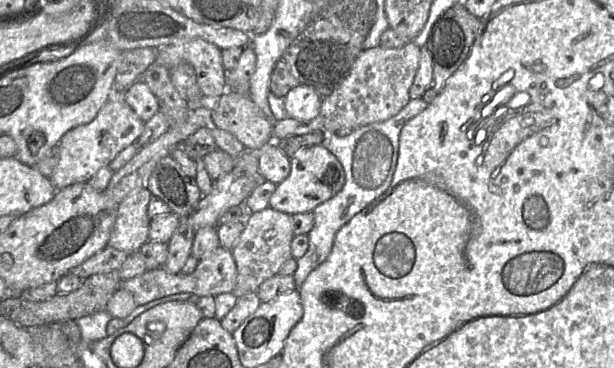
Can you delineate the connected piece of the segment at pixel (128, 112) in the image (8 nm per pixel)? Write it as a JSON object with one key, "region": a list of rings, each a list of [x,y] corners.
{"region":[[[120,96],[112,97],[88,124],[77,126],[66,132],[58,143],[59,161],[50,177],[57,190],[75,183],[88,182],[98,170],[135,143],[144,130],[144,123]]]}

